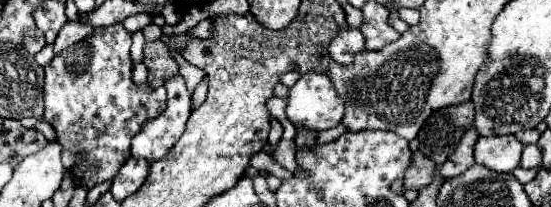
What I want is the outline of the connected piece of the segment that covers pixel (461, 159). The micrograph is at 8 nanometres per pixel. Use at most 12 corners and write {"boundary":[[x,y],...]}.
{"boundary":[[475,129],[461,137],[455,153],[443,163],[443,179],[457,177],[475,163]]}

